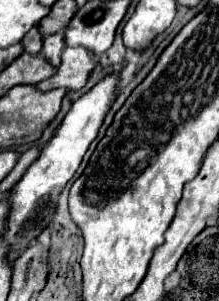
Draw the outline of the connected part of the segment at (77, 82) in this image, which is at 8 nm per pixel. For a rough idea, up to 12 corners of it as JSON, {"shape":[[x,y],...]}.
{"shape":[[66,48],[58,72],[42,84],[80,90],[98,58]]}

